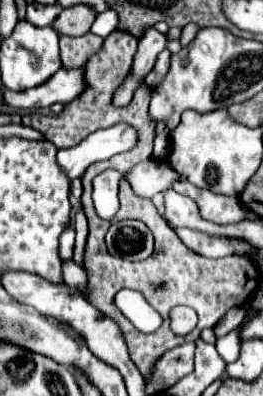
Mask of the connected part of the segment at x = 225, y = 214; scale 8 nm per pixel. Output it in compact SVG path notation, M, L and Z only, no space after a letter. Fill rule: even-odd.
M175 182L173 190L179 194L185 194L189 198L193 198L201 210L201 216L217 222L217 224L233 224L233 222L241 222L245 220L245 206L239 198L235 196L223 196L223 194L215 194L211 190L203 190L197 188L189 182Z

